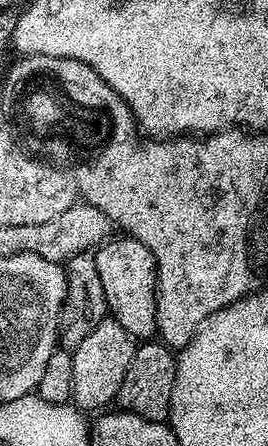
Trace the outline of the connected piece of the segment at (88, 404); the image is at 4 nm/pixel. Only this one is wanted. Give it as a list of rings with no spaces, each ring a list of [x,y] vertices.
[[[111,318],[99,322],[99,326],[95,326],[95,330],[91,330],[91,334],[87,334],[87,338],[83,338],[83,342],[79,342],[79,346],[72,349],[75,366],[72,403],[81,410],[108,409],[116,401],[119,386],[123,386],[123,377],[127,375],[127,366],[131,366],[131,358],[136,349],[133,336],[127,334],[127,330],[119,326],[119,322]]]

